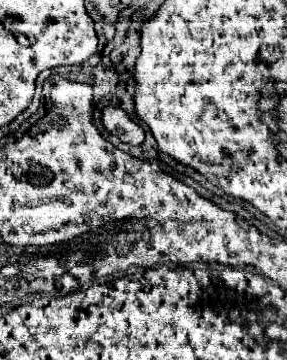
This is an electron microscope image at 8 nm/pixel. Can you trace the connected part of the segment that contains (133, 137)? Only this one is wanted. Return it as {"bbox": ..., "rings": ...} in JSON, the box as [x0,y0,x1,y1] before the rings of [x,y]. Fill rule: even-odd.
{"bbox":[100,107,144,145],"rings":[[[104,107],[100,113],[100,121],[104,131],[108,135],[114,135],[122,143],[140,145],[144,141],[144,129],[132,117],[128,117],[122,109]]]}

